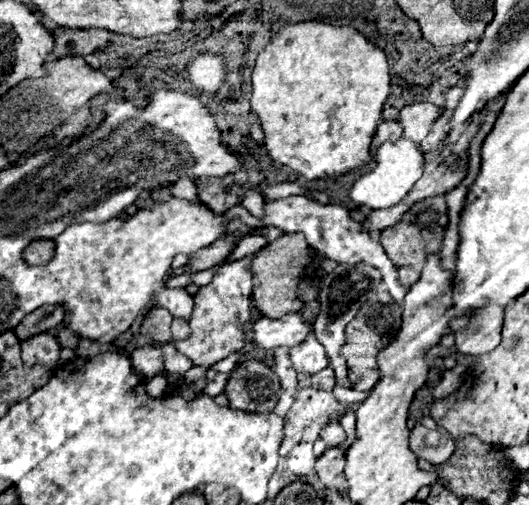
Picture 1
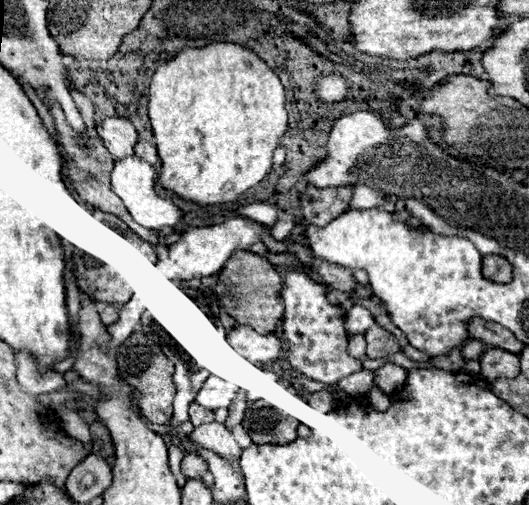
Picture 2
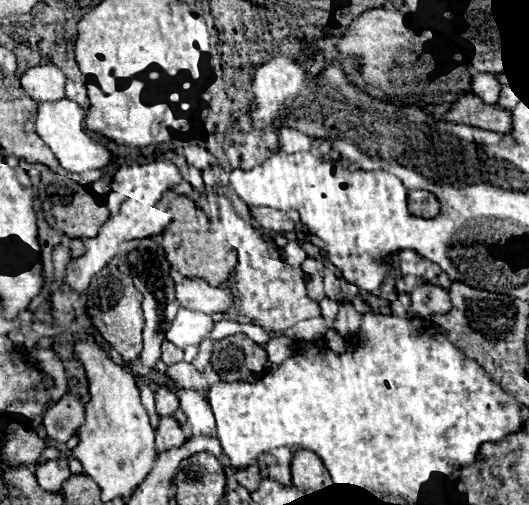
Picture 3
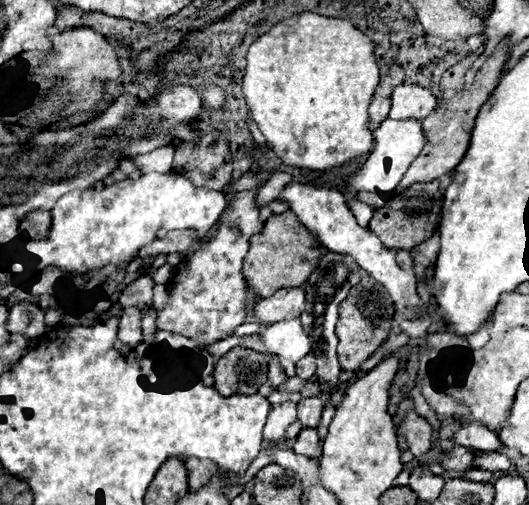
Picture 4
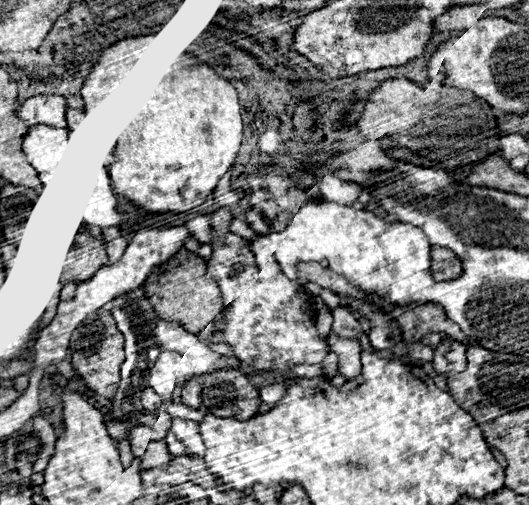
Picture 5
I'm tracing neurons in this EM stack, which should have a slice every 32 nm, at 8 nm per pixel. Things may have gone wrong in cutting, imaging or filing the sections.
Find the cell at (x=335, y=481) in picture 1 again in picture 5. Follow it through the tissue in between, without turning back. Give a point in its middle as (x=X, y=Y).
(x=156, y=455)

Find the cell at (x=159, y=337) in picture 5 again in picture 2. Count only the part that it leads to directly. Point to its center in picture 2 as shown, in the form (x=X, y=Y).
(x=244, y=341)

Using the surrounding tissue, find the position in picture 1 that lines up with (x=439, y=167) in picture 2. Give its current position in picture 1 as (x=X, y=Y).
(x=101, y=152)

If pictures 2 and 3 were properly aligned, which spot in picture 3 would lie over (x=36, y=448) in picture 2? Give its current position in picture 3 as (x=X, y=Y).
(x=11, y=385)

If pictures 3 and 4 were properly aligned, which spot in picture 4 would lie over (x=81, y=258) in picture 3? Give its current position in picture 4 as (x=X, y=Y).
(x=397, y=268)

